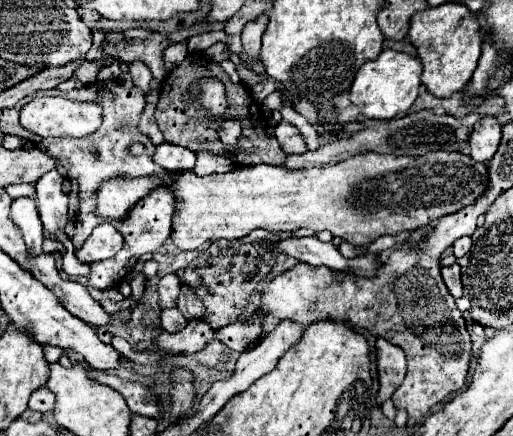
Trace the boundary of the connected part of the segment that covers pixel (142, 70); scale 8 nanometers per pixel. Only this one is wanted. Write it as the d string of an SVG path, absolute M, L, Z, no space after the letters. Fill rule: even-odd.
M132 62L130 64L130 76L134 80L134 84L138 88L142 88L144 92L150 88L150 80L152 80L152 74L150 74L150 68L142 62Z

